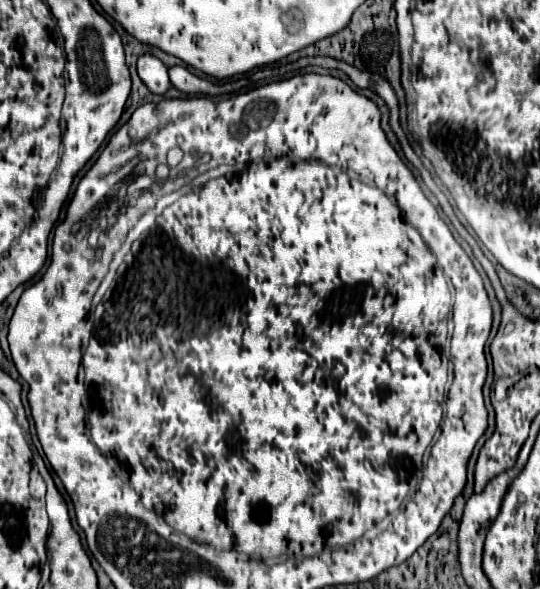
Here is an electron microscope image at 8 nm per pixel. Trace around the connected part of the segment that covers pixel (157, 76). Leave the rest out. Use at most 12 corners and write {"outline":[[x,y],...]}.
{"outline":[[150,53],[138,59],[138,75],[152,93],[170,87],[166,65]]}

